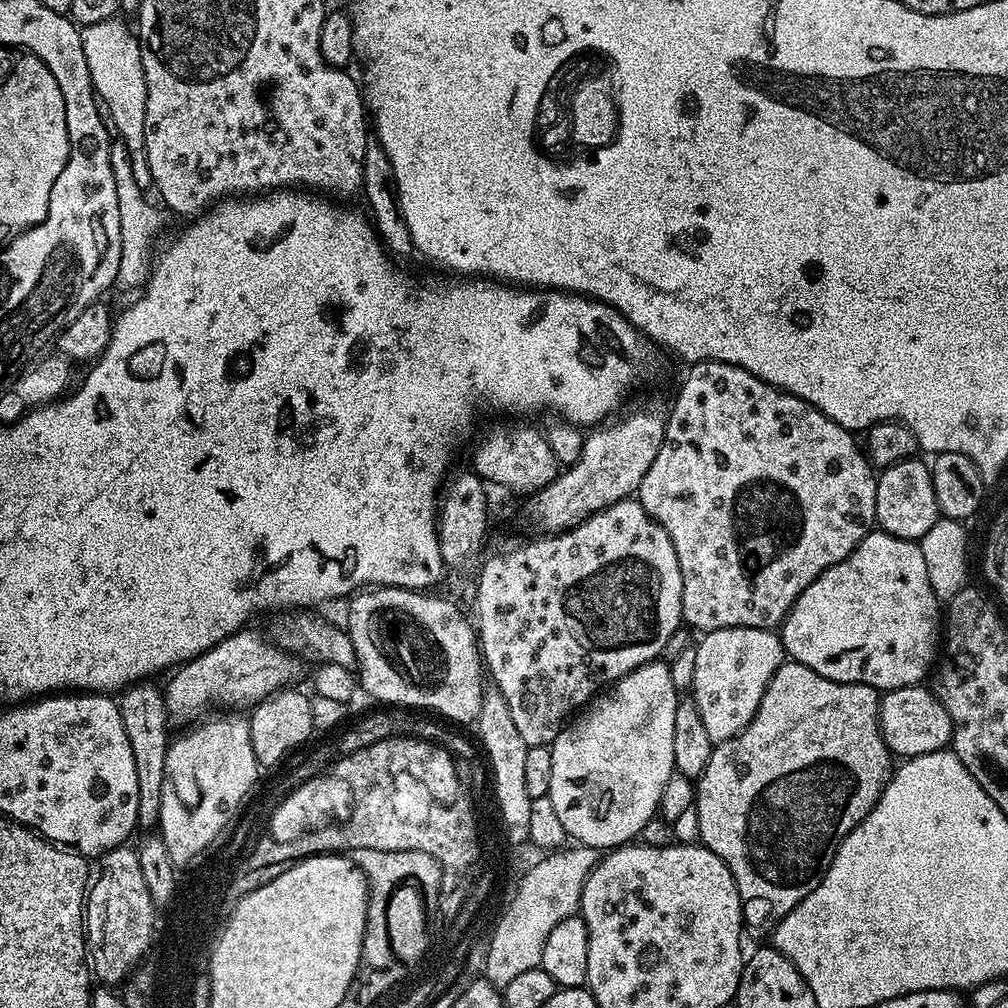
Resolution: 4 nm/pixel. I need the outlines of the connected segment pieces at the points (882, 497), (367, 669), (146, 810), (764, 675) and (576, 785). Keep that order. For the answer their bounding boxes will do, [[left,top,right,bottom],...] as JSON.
[[876,458,941,542],[346,586,486,724],[118,682,170,830],[690,628,786,745],[547,662,678,850]]

